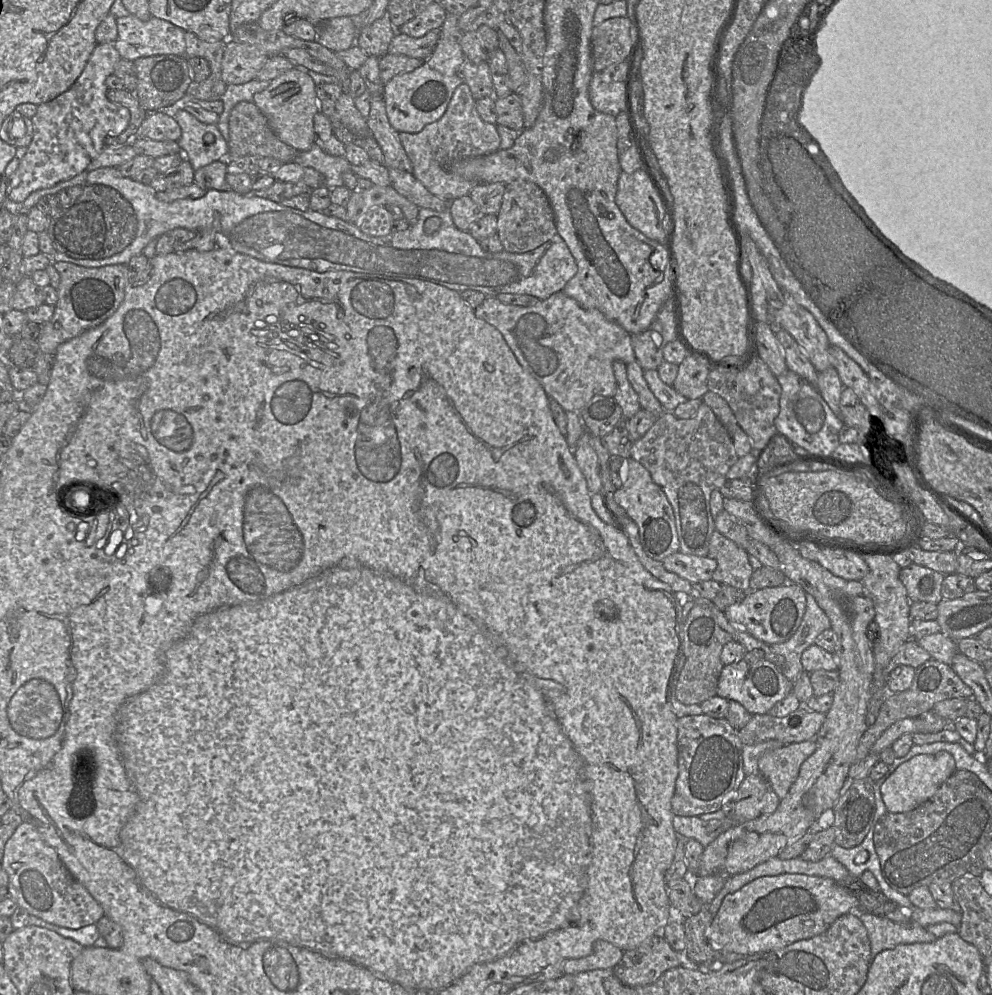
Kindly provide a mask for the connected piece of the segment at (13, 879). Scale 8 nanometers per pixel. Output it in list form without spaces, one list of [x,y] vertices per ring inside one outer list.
[[[23,821],[7,841],[1,860],[9,876],[8,896],[30,915],[69,929],[97,923],[104,910],[65,867],[57,852],[31,823]]]

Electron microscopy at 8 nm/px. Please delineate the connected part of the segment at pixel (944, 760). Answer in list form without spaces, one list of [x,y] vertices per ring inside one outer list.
[[[948,752],[917,755],[901,764],[882,784],[881,794],[888,812],[909,812],[929,800],[956,771],[955,760]]]

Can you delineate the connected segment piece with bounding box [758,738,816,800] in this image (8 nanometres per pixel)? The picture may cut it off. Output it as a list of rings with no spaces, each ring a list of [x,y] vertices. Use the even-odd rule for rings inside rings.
[[[815,738],[785,744],[763,754],[758,760],[758,771],[771,785],[775,794],[783,799],[796,780],[801,764],[816,750]]]

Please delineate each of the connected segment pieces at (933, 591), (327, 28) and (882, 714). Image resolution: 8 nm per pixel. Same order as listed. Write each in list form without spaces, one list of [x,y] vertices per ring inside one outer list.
[[[915,563],[899,572],[899,579],[905,586],[911,603],[938,604],[942,601],[941,588],[944,578],[944,574]]]
[[[335,17],[314,26],[317,28],[316,41],[334,52],[352,47],[359,32],[351,17]]]
[[[929,659],[924,664],[915,669],[912,685],[909,689],[890,695],[881,705],[878,715],[861,737],[857,749],[854,763],[859,762],[870,752],[873,744],[895,722],[913,718],[932,711],[933,707],[944,700],[952,698],[973,698],[972,689],[967,686],[952,669],[952,666]]]

